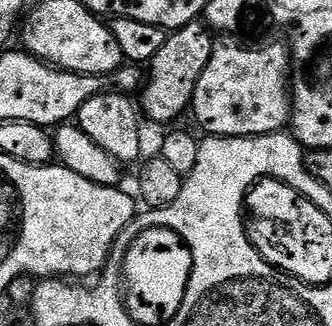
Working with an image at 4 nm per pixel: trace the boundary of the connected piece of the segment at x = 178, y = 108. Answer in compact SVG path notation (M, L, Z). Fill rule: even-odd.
M202 20L190 21L184 29L176 29L168 36L165 47L161 47L149 62L149 80L141 90L141 109L146 120L148 117L151 121L175 121L190 110L193 91L197 91L197 79L201 79L209 55L213 55L215 42L212 30Z

